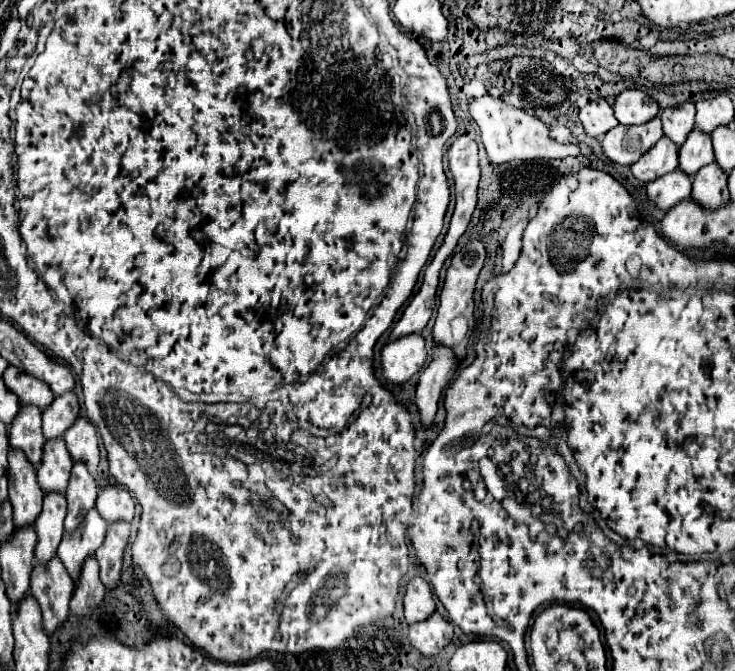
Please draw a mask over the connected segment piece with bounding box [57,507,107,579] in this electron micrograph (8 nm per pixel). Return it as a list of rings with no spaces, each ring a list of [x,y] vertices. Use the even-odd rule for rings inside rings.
[[[95,507],[85,515],[79,531],[65,533],[59,547],[57,555],[61,557],[63,565],[67,567],[69,575],[73,579],[79,577],[79,571],[83,567],[83,561],[87,555],[93,555],[97,547],[103,543],[107,531],[107,521],[95,511]]]

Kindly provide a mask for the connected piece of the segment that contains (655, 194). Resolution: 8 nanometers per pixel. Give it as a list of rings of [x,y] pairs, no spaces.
[[[681,169],[671,171],[647,183],[647,195],[659,209],[669,211],[679,201],[691,197],[691,177]]]

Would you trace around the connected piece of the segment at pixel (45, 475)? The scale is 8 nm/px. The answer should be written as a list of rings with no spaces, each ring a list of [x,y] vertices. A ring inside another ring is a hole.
[[[55,439],[55,443],[45,443],[43,459],[37,469],[41,489],[45,493],[49,493],[49,491],[65,493],[71,467],[73,467],[73,459],[71,459],[63,439]]]

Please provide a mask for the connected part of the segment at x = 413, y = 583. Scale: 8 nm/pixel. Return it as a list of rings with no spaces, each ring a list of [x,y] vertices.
[[[421,577],[409,579],[405,585],[403,605],[405,605],[405,619],[409,625],[417,621],[425,621],[435,611],[435,601],[429,583]]]

